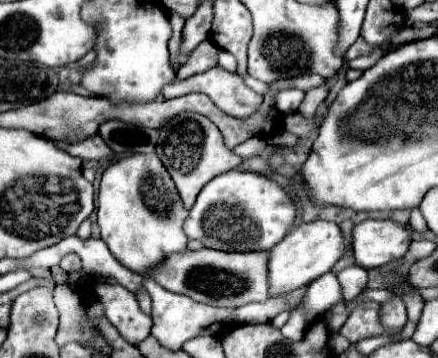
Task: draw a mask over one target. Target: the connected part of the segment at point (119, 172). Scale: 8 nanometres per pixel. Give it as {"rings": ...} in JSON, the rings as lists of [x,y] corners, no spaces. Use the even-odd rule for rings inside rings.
{"rings":[[[133,154],[105,168],[99,184],[99,194],[97,194],[97,224],[101,230],[101,238],[109,246],[111,254],[125,268],[145,276],[145,272],[151,266],[159,264],[167,254],[183,252],[187,244],[187,236],[183,234],[185,218],[187,218],[187,210],[181,204],[177,188],[155,154]]]}

